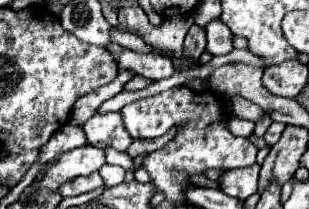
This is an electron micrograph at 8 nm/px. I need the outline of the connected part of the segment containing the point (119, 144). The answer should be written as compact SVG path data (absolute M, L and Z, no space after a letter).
M118 112L94 114L88 122L82 124L82 130L86 134L88 144L102 150L110 146L118 152L126 152L128 146L132 144L132 136L126 134L122 120L118 120Z

